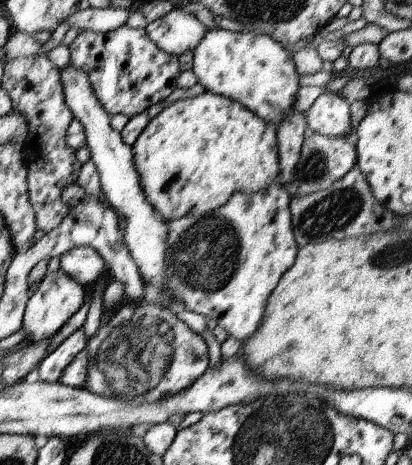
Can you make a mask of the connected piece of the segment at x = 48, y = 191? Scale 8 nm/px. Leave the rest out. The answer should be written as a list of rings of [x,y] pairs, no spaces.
[[[46,53],[8,60],[3,66],[1,88],[8,92],[13,111],[27,118],[29,132],[23,147],[28,161],[28,186],[31,205],[35,210],[36,229],[45,233],[55,231],[71,208],[61,200],[62,189],[75,183],[81,172],[74,156],[76,152],[67,144],[67,131],[75,114],[67,105],[61,72]]]

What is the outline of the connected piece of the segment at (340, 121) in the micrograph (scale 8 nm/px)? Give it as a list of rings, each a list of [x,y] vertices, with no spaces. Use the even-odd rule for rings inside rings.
[[[330,91],[320,94],[304,114],[309,132],[322,133],[328,137],[356,132],[352,127],[350,104]]]

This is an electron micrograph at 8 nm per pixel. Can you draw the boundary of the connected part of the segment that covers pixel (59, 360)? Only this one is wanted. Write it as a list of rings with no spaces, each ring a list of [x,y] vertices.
[[[83,328],[76,330],[37,367],[40,380],[48,383],[59,383],[64,370],[87,346],[88,343]]]

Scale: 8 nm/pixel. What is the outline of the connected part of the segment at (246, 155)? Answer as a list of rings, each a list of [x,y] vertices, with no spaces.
[[[205,91],[196,98],[186,98],[185,100],[178,100],[173,105],[165,108],[154,116],[149,122],[143,134],[137,139],[137,142],[132,146],[135,164],[139,176],[141,177],[141,186],[144,190],[146,199],[150,205],[155,209],[155,213],[164,221],[176,221],[186,217],[187,215],[194,215],[200,217],[212,213],[221,207],[224,207],[235,193],[255,194],[267,190],[273,183],[277,183],[281,174],[280,152],[278,130],[270,121],[264,121],[262,117],[256,113],[251,112],[246,106],[239,104],[238,101],[230,98]]]

